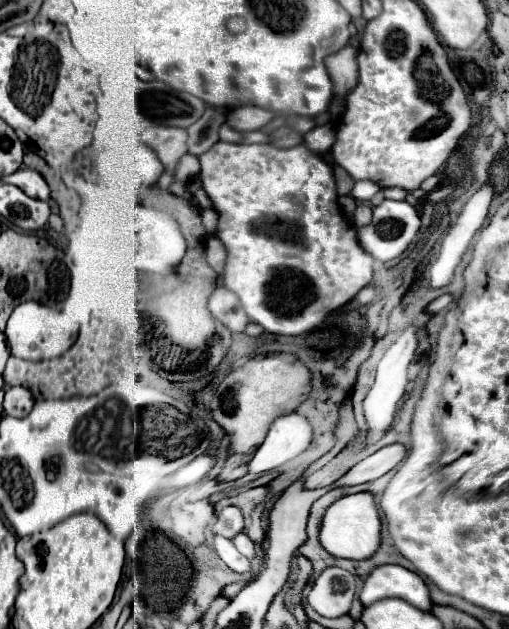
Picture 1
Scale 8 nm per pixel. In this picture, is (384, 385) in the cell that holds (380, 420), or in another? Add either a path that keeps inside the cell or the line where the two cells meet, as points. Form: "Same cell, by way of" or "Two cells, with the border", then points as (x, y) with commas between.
Same cell, by way of (380, 403)

